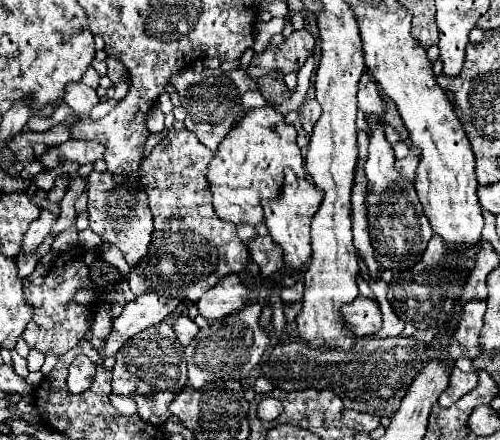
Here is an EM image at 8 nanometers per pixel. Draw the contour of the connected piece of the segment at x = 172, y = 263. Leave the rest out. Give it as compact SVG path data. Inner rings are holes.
M171 128L169 134L153 148L151 156L139 166L139 180L153 212L153 238L149 252L127 278L135 296L159 292L179 302L195 304L205 290L213 288L223 276L239 274L247 268L247 246L239 240L237 228L215 218L207 182L207 166L213 152L203 148L189 130ZM163 186L163 188L157 188Z

